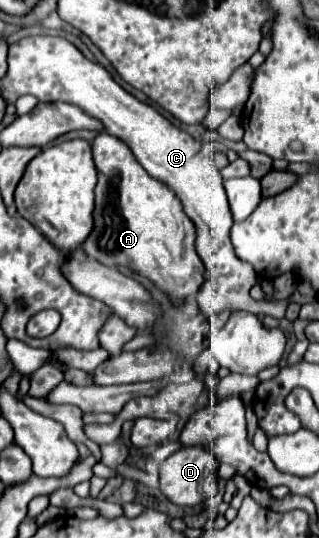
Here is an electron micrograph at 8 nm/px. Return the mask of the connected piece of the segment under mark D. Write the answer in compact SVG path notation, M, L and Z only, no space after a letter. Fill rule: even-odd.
M207 445L181 447L179 451L175 451L171 457L167 457L161 463L159 485L169 501L173 501L175 505L191 507L191 505L203 503L205 499L209 499L217 493L217 471L219 471L219 461L215 459L213 451L207 449Z

